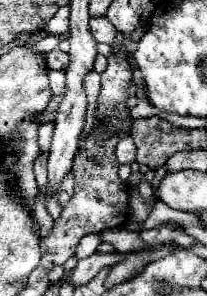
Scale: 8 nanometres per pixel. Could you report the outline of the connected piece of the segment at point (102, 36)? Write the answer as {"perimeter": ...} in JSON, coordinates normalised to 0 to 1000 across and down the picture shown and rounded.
{"perimeter":[[[488,54],[488,61],[440,61],[440,68],[430,68],[430,95],[440,95],[440,115],[449,115],[449,128],[459,128],[469,142],[546,149],[565,101],[556,101],[556,88],[546,88],[507,54]]]}

